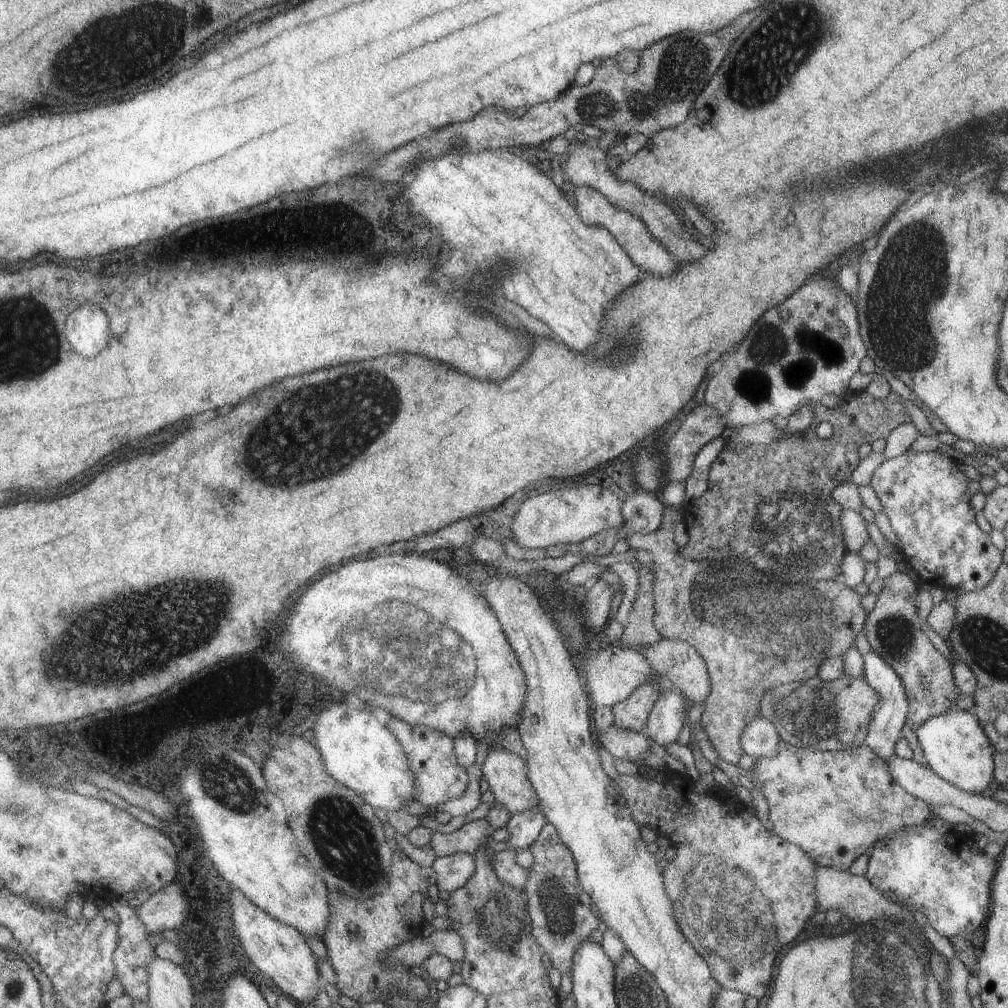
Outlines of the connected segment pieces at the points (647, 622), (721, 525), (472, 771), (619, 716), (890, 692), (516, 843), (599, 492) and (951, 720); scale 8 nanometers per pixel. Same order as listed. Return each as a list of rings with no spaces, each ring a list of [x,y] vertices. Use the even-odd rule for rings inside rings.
[[[643,565],[638,573],[636,597],[628,613],[628,623],[622,630],[619,646],[631,647],[639,651],[643,647],[654,645],[663,636],[656,630],[652,618],[654,615],[653,596],[654,572]]]
[[[860,391],[859,394],[850,394],[847,392],[849,402],[845,402],[845,412],[841,408],[837,407],[833,410],[825,408],[820,403],[814,403],[812,410],[815,414],[811,424],[808,428],[803,430],[802,436],[794,441],[776,441],[768,445],[762,444],[749,444],[745,448],[737,448],[731,450],[731,448],[722,448],[718,456],[713,460],[708,470],[707,489],[704,493],[694,502],[689,503],[682,509],[683,518],[682,522],[686,528],[688,534],[688,541],[684,548],[680,551],[686,559],[694,561],[729,561],[730,559],[739,559],[745,561],[748,565],[753,567],[756,571],[763,573],[764,575],[774,576],[775,582],[781,581],[782,583],[801,583],[805,581],[833,581],[835,576],[840,574],[840,564],[842,558],[847,554],[846,546],[844,545],[844,538],[842,534],[842,526],[840,525],[840,514],[843,510],[840,504],[837,504],[831,496],[831,491],[837,488],[841,483],[846,483],[852,472],[855,470],[857,463],[860,461],[857,457],[857,448],[861,444],[868,444],[877,440],[877,438],[887,438],[887,435],[897,425],[903,423],[909,423],[909,415],[903,407],[903,401],[898,394],[893,391],[885,396],[884,399],[878,399],[867,392]],[[827,421],[832,426],[832,435],[829,438],[821,439],[815,433],[820,422]]]
[[[471,764],[465,768],[467,774],[467,788],[463,791],[461,796],[448,800],[443,803],[441,810],[454,816],[465,816],[471,810],[475,810],[481,804],[481,793],[479,793],[478,782],[482,776],[479,764]]]
[[[657,681],[639,685],[630,695],[612,706],[613,725],[618,729],[638,732],[646,725],[649,711],[659,698]]]
[[[869,650],[863,657],[864,680],[878,694],[878,703],[870,712],[870,721],[864,738],[864,745],[869,747],[883,760],[894,754],[894,746],[901,737],[901,728],[906,721],[908,702],[898,674],[875,652]]]
[[[539,806],[511,815],[504,826],[508,832],[506,845],[514,851],[528,849],[545,823],[546,819]]]
[[[573,486],[527,498],[518,506],[510,529],[510,539],[525,548],[547,548],[559,543],[581,542],[608,528],[618,529],[618,540],[625,539],[627,530],[620,513],[621,502],[607,488]]]
[[[949,710],[929,717],[913,732],[928,768],[947,784],[972,795],[985,795],[995,786],[993,776],[995,750],[974,714],[969,711]]]

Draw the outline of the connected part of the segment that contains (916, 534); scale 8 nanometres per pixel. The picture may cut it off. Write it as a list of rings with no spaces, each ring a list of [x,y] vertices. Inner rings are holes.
[[[907,449],[899,456],[884,459],[873,472],[869,486],[884,508],[883,514],[895,531],[899,552],[910,569],[915,570],[931,586],[940,587],[944,591],[978,591],[992,579],[1003,558],[988,533],[983,532],[976,523],[976,512],[969,505],[969,480],[957,469],[957,463],[938,451],[917,452]]]

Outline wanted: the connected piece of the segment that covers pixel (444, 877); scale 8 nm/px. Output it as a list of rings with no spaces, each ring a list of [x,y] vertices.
[[[469,853],[437,857],[431,868],[435,871],[439,891],[455,891],[471,878],[474,872],[474,858]]]

